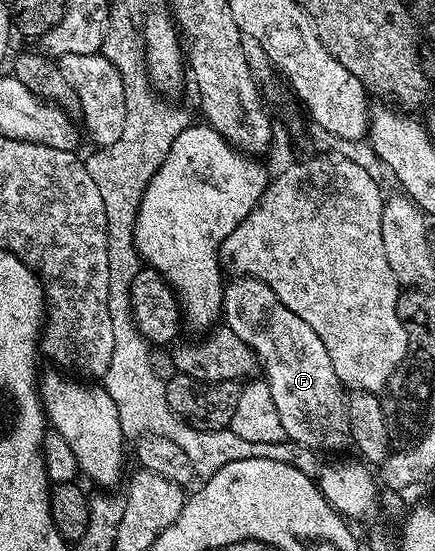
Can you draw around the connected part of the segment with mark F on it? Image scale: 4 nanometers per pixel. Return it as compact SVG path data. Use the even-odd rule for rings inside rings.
M232 277L223 288L221 318L256 354L262 377L273 392L281 428L285 428L290 441L316 452L352 445L347 394L337 372L333 372L333 360L329 360L321 336L297 312L289 312L277 300L273 288L256 278Z

